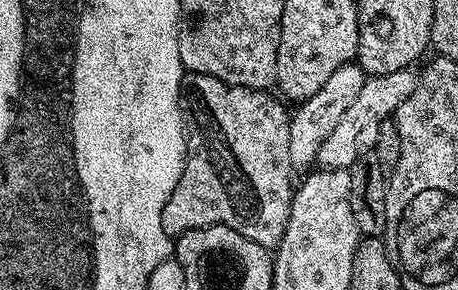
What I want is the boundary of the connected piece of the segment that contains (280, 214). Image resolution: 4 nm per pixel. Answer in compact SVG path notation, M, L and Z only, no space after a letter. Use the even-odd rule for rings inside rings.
M187 73L183 77L182 116L186 123L186 163L184 164L184 172L180 176L176 188L172 188L172 196L168 196L168 200L164 204L162 227L166 234L177 236L201 226L227 226L228 228L232 228L232 232L240 232L240 236L248 236L248 240L252 240L256 244L267 248L277 248L284 236L284 228L288 224L290 200L294 197L295 191L295 187L293 185L290 186L290 177L292 177L290 161L288 160L290 114L285 108L287 109L273 93L265 90L253 90L247 86L229 86L227 82L220 80L216 76Z

